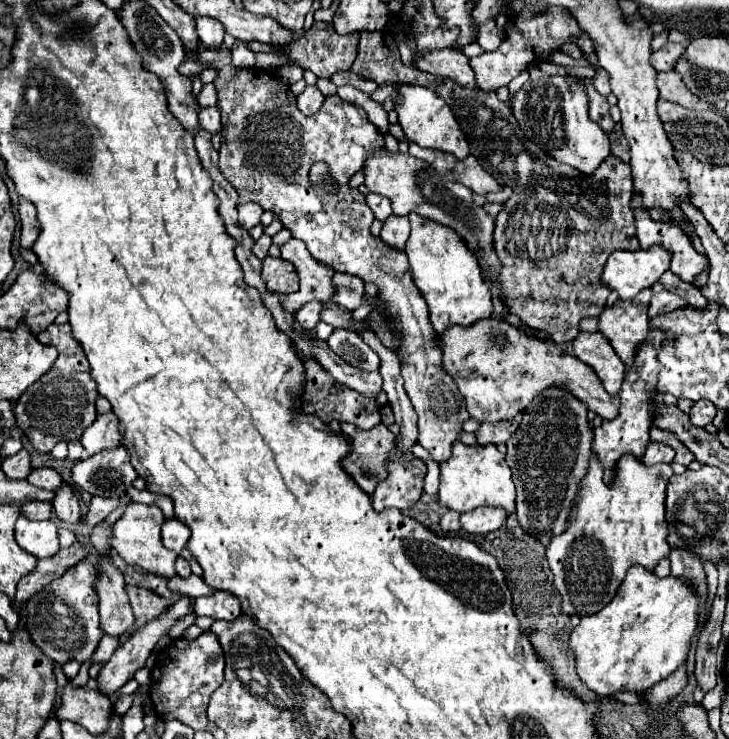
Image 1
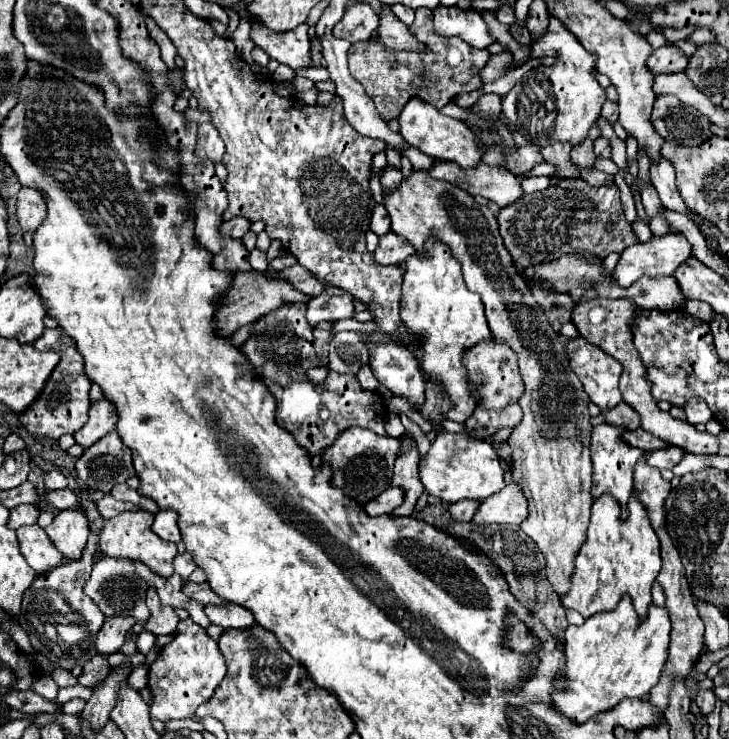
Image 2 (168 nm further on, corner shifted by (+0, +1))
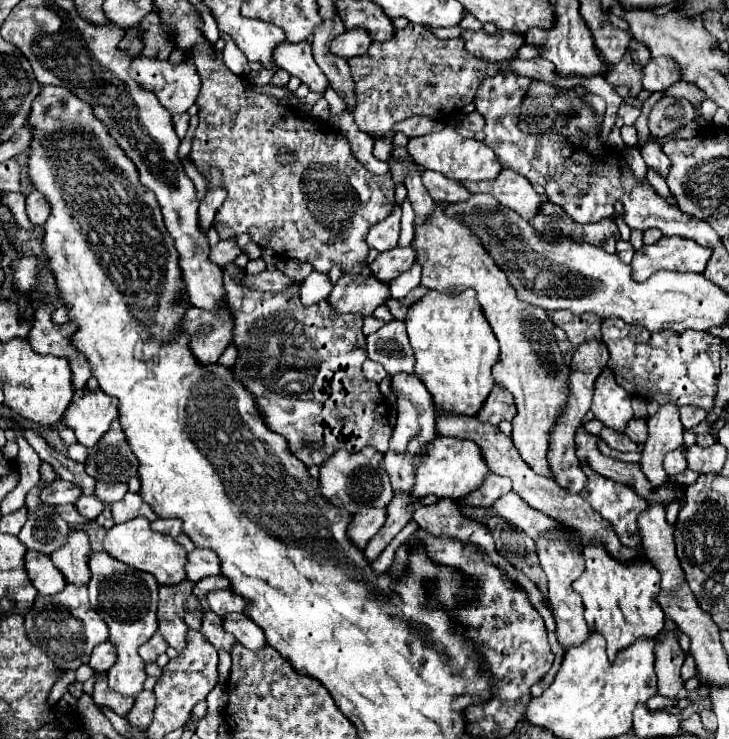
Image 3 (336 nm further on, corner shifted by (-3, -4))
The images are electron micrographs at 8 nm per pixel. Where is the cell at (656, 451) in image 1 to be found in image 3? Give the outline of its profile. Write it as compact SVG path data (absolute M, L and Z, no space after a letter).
M682 448L666 454L666 458L664 458L664 470L666 470L666 474L670 478L674 478L676 474L680 474L680 472L686 470L686 458L684 458L684 450Z

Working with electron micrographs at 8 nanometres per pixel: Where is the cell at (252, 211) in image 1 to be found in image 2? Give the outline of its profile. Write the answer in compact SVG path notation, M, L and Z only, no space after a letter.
M233 217L229 221L223 221L221 227L219 227L219 231L223 235L231 237L231 239L241 239L249 231L249 225L251 225L251 221L247 221L245 217Z

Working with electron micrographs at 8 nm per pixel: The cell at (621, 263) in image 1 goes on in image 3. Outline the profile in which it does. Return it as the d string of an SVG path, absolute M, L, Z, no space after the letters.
M662 236L652 246L642 246L632 258L632 280L644 282L658 270L704 272L712 250L680 236Z

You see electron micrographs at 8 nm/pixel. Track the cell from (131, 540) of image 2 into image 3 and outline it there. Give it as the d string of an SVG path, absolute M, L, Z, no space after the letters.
M132 518L128 522L112 526L104 536L104 552L108 552L112 558L116 558L128 566L150 572L158 580L158 584L164 584L164 586L178 584L186 578L186 574L184 574L184 564L186 564L184 548L174 538L168 538L164 534L154 532L146 518Z

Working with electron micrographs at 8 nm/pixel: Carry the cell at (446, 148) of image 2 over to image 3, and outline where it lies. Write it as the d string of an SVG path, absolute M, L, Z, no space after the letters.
M444 128L440 132L410 138L408 152L412 154L412 160L418 166L422 166L424 170L442 172L446 178L452 178L452 180L458 180L458 182L462 182L462 180L468 180L468 182L492 180L502 170L496 154L490 146L486 146L484 142L474 140L474 138L464 138L452 128Z

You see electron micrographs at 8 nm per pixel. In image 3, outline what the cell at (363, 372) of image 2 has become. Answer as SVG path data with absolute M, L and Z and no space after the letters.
M364 362L364 366L362 366L362 372L364 372L364 378L366 380L370 380L370 382L382 382L388 374L386 374L386 370L380 366L380 364L376 364L376 362Z

